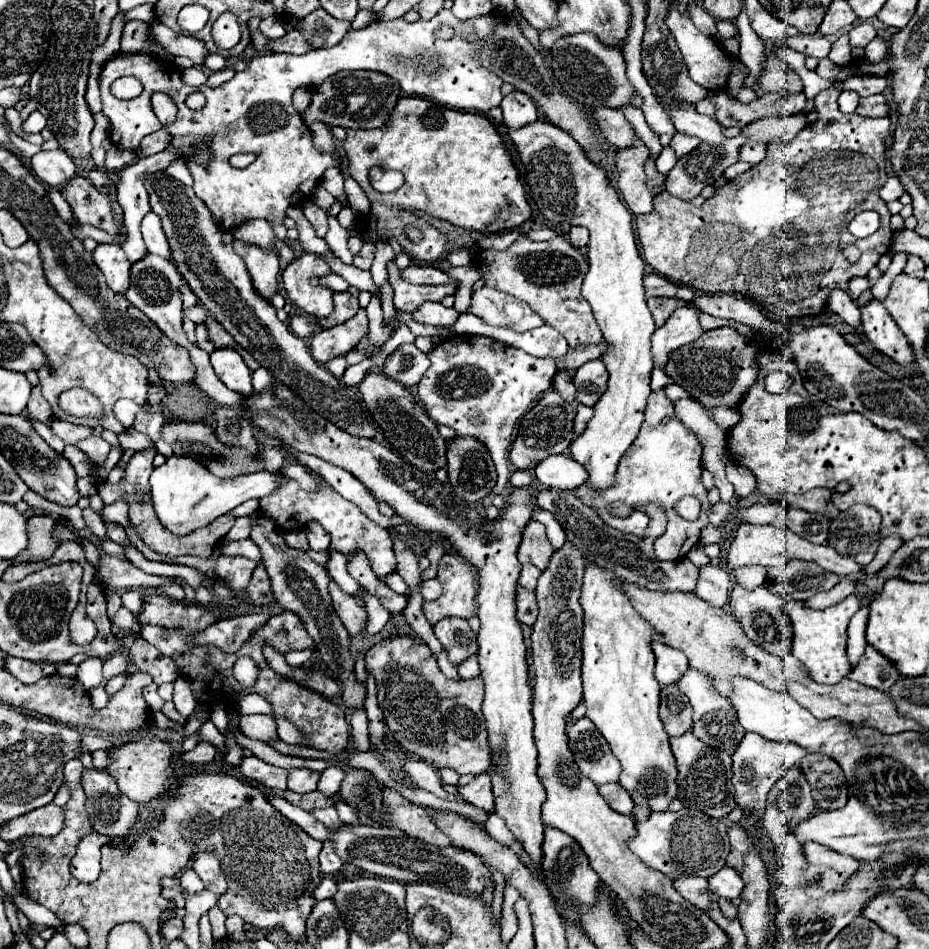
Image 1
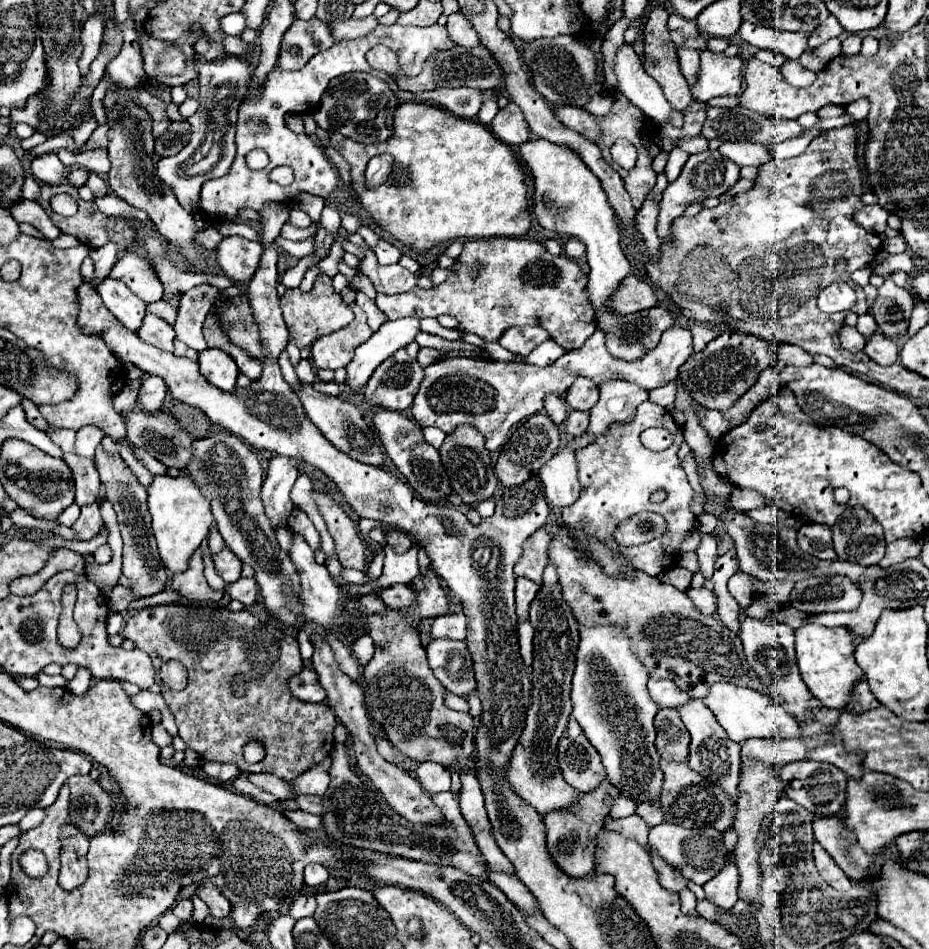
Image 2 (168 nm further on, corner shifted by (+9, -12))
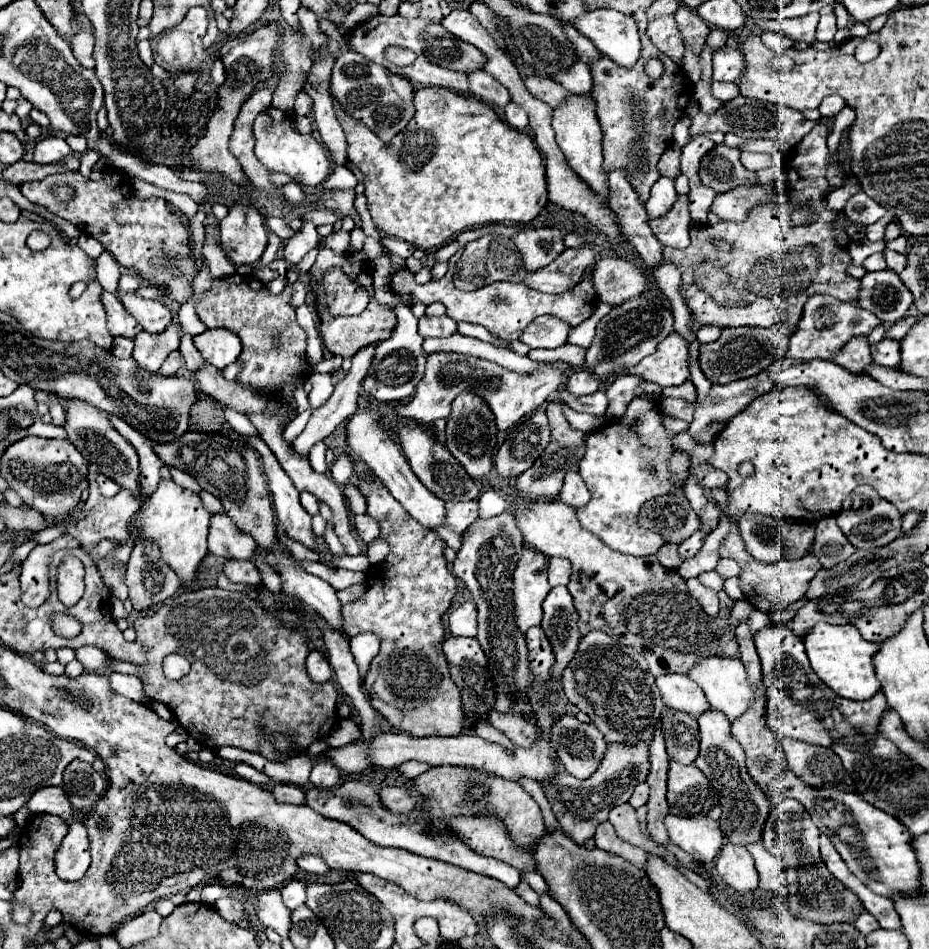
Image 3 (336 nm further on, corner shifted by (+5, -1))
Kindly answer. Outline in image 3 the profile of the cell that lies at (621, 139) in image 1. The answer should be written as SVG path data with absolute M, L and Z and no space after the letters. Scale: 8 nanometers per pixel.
M527 75L527 77L523 77L523 83L525 83L525 89L533 97L545 101L551 107L559 107L561 101L569 95L561 85L557 85L555 81L551 81L549 77L543 77L543 75Z

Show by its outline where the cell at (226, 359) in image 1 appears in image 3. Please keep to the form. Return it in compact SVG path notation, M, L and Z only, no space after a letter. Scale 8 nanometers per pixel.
M223 327L221 329L207 329L205 333L195 335L193 343L199 349L199 353L203 355L203 359L217 369L223 369L229 363L237 361L239 353L241 353L239 337Z

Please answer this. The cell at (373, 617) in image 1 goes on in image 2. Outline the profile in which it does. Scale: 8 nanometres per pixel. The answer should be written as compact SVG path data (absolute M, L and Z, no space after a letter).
M365 634L365 636L361 636L361 638L355 640L355 644L353 644L353 654L357 656L357 660L359 660L363 666L373 658L373 652L375 652L375 648L373 648L373 638L371 638L369 634Z

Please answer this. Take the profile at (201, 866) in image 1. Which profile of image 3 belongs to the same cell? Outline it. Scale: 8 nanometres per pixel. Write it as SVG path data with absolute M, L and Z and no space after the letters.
M231 897L219 899L219 901L215 903L215 909L217 909L217 913L219 913L225 921L239 923L239 921L247 919L247 913L245 913L243 903L241 903L241 901L237 901L237 899L231 899Z

